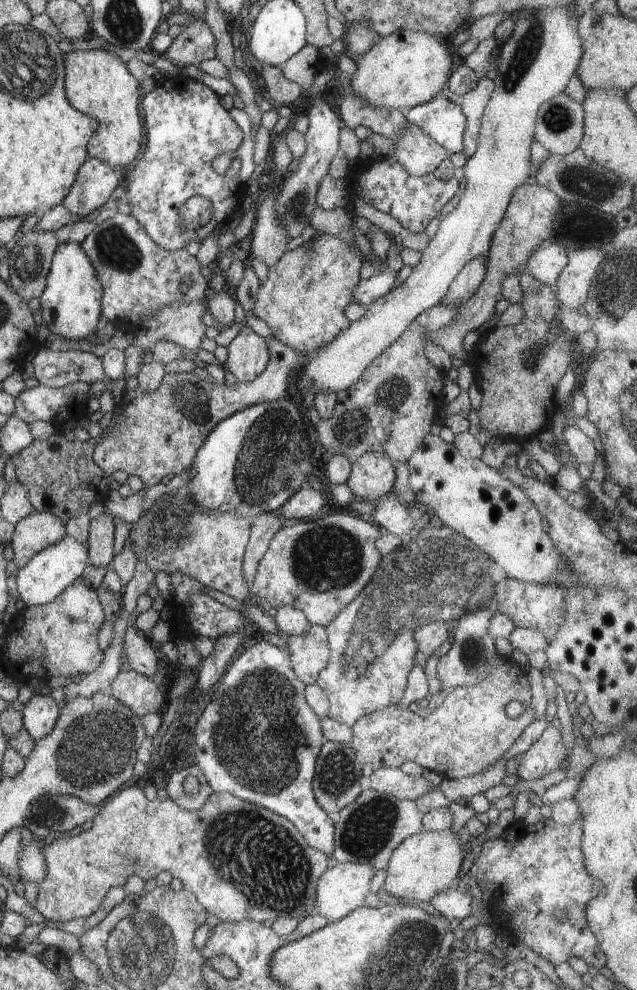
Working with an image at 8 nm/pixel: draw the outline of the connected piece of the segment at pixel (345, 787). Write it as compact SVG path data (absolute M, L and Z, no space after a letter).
M326 741L321 746L316 762L316 776L314 776L314 794L318 804L330 815L330 812L342 810L346 804L354 802L354 799L360 794L360 788L363 785L360 777L362 774L362 765L358 760L357 754L353 748L344 744L336 744L336 741Z

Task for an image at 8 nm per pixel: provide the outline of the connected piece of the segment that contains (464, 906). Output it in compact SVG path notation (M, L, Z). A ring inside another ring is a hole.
M467 885L459 889L450 887L447 891L432 897L429 903L449 921L454 918L462 920L470 915L472 898L470 886Z

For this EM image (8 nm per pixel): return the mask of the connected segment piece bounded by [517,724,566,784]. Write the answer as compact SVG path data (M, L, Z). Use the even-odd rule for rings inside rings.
M549 724L542 736L521 756L517 774L526 784L560 768L566 756L559 728Z

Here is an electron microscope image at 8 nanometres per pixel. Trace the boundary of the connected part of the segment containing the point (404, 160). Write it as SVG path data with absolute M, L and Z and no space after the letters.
M410 122L394 141L394 145L394 157L411 175L424 176L433 173L443 160L449 158L449 152L441 144L434 142L423 130Z

